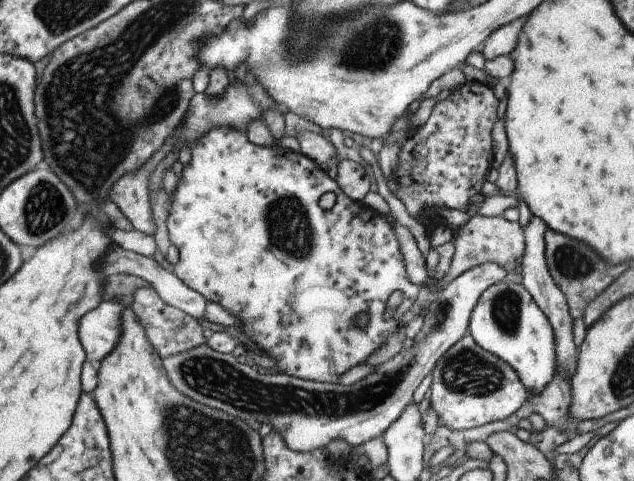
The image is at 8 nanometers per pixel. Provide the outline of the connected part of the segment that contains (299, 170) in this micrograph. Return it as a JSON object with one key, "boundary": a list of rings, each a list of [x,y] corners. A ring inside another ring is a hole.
{"boundary":[[[213,128],[200,136],[192,145],[190,162],[182,168],[180,178],[177,180],[175,191],[170,201],[170,210],[166,218],[166,227],[169,241],[179,253],[178,261],[172,266],[172,273],[187,285],[204,297],[206,302],[214,302],[233,315],[238,321],[237,330],[244,333],[251,343],[258,347],[261,354],[272,357],[276,369],[280,374],[286,374],[301,380],[312,380],[313,382],[326,382],[336,384],[338,377],[348,371],[350,367],[365,363],[367,357],[377,348],[383,345],[384,340],[398,329],[400,318],[410,307],[416,297],[420,286],[413,284],[406,275],[405,263],[402,259],[398,242],[396,241],[391,223],[383,218],[381,214],[355,202],[344,195],[324,170],[312,160],[305,158],[302,154],[292,150],[283,149],[276,145],[255,146],[248,142],[244,132],[232,128]],[[332,191],[335,195],[335,204],[329,210],[321,210],[318,199],[322,193]],[[392,291],[400,291],[403,300],[399,304],[391,319],[384,319],[384,307],[386,299]],[[359,316],[367,316],[367,322],[363,326],[357,324]]]}

